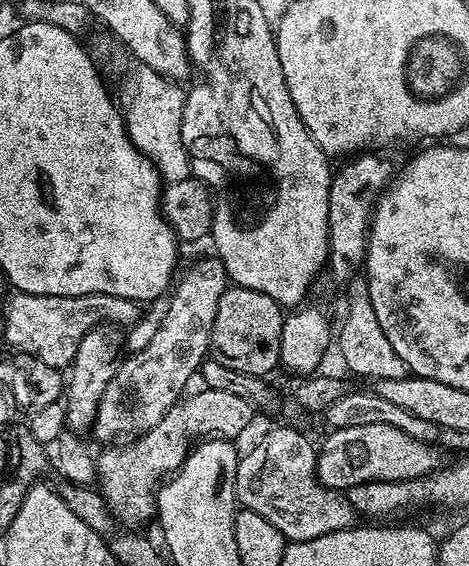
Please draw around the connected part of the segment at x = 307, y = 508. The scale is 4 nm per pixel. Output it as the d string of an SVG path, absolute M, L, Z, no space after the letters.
M272 429L248 454L236 463L236 500L243 508L270 519L288 541L318 539L318 535L330 535L334 531L346 531L357 524L358 514L341 490L326 487L316 477L315 444L311 445L296 429Z

